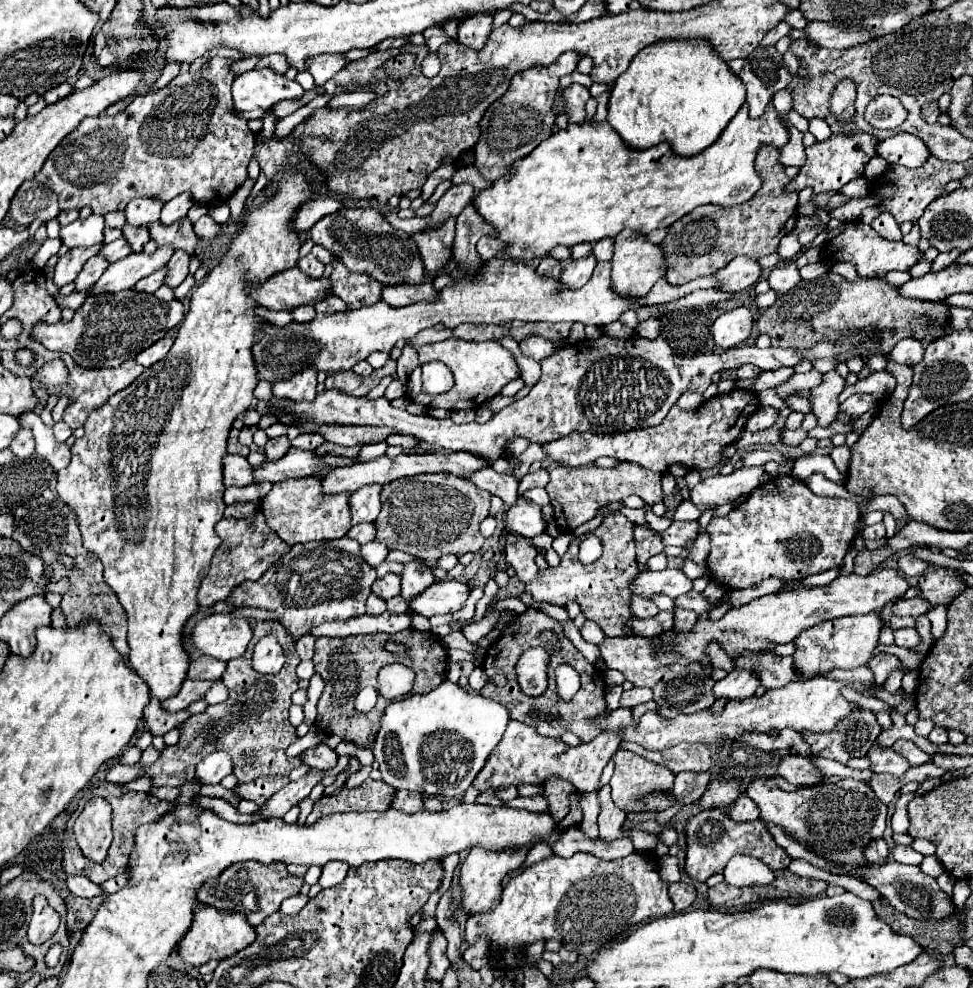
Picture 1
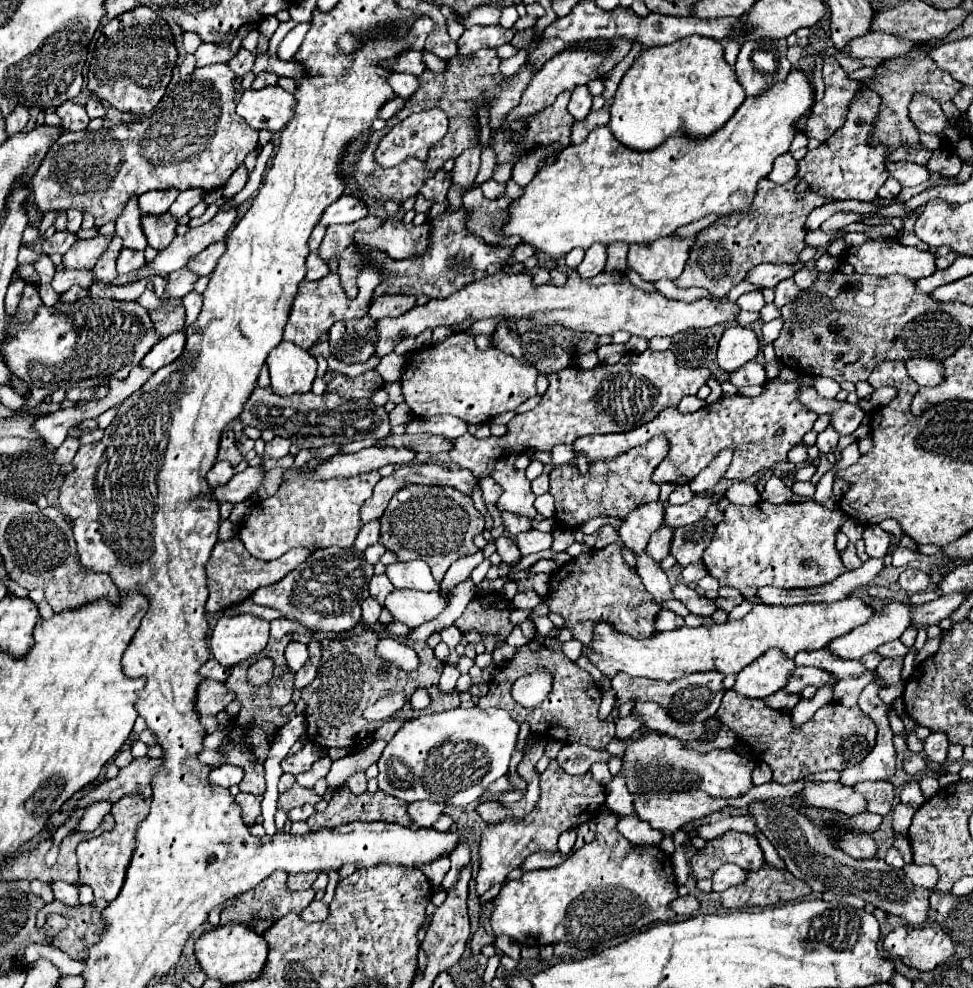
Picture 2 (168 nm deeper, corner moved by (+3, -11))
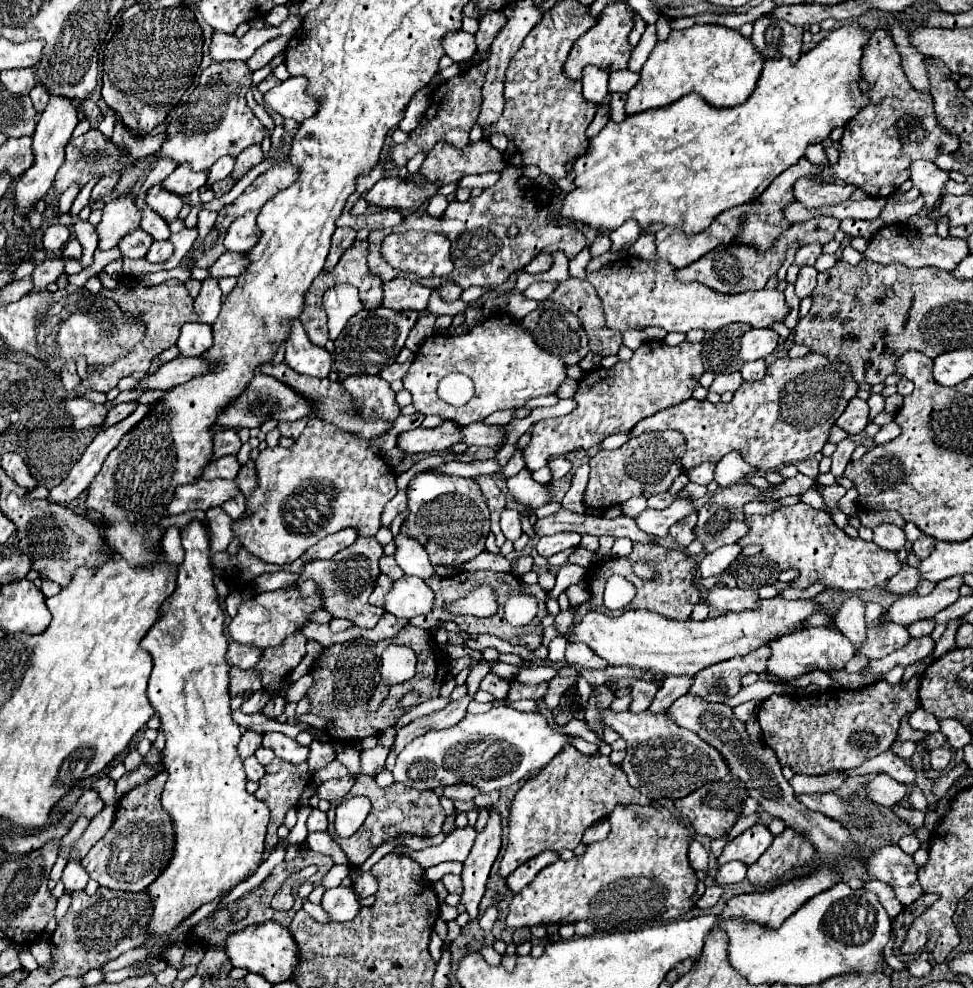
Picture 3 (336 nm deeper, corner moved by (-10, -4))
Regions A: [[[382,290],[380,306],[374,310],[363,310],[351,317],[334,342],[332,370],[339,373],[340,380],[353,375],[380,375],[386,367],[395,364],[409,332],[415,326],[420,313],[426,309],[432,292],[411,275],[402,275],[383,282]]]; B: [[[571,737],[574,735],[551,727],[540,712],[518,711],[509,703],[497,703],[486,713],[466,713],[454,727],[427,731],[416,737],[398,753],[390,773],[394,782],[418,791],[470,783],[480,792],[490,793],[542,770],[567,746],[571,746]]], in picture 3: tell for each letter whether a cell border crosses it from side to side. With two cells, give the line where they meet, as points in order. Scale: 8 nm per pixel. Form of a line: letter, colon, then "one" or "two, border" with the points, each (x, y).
A: two, border (380, 306), (395, 310), (408, 308), (420, 312)
B: one

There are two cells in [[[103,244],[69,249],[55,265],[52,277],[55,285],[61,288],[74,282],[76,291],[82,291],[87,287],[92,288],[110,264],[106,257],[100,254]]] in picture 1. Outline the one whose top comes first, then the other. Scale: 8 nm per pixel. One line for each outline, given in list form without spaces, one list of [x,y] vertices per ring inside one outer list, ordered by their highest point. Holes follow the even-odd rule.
[[[101,243],[98,244],[98,246],[87,248],[79,247],[69,249],[67,254],[63,255],[55,265],[55,272],[52,277],[52,281],[55,282],[55,285],[61,288],[63,285],[73,283],[86,261],[94,257],[94,255],[100,254],[103,244],[104,243]]]
[[[101,254],[94,255],[86,261],[77,278],[74,280],[76,291],[82,291],[87,287],[92,288],[93,284],[103,275],[109,267],[109,261]]]

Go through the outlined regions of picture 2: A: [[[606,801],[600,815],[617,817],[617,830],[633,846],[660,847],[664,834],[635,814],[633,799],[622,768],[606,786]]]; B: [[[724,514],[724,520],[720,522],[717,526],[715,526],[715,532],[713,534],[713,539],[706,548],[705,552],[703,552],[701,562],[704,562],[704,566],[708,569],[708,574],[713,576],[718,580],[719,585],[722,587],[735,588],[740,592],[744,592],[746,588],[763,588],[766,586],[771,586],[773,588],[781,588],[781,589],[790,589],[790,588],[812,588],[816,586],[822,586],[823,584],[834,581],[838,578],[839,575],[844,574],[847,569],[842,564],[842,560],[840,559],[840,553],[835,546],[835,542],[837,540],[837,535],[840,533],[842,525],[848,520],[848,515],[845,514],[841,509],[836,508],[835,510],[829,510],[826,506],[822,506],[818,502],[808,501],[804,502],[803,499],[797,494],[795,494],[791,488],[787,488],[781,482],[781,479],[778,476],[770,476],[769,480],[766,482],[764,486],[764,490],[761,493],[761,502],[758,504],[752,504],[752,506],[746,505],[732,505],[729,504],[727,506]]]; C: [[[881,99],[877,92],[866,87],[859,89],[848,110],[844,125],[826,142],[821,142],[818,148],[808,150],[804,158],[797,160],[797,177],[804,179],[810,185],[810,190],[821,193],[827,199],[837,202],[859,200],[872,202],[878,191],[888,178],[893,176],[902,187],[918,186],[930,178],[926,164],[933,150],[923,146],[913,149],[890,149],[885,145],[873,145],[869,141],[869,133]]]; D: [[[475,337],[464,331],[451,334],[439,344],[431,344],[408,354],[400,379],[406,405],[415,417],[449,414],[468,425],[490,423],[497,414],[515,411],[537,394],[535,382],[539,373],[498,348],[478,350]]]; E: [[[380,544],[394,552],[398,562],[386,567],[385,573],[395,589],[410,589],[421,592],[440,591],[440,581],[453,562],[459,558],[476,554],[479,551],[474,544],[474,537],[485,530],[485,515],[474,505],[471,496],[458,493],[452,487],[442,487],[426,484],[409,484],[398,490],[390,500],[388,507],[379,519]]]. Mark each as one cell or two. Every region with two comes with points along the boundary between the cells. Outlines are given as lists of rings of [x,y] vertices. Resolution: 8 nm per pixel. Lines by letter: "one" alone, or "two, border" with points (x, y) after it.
A: two, border (604, 803), (620, 813), (634, 813)
B: two, border (761, 500), (765, 499), (774, 503), (803, 501)
C: two, border (924, 165), (906, 159), (890, 160), (885, 164), (885, 169), (889, 174)
D: one
E: two, border (398, 561), (423, 559), (430, 568), (432, 577), (439, 583)

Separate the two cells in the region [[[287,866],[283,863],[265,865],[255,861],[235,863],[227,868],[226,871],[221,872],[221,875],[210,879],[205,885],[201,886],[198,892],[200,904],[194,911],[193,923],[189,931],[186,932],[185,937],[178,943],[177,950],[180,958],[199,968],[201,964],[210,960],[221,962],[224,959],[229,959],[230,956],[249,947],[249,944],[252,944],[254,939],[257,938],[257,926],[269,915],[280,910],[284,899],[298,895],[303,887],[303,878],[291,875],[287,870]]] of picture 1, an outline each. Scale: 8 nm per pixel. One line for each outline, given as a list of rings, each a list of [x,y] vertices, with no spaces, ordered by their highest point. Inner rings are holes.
[[[255,861],[235,863],[201,886],[198,900],[200,904],[220,911],[239,911],[245,914],[250,925],[257,928],[269,915],[280,910],[284,899],[298,895],[303,887],[303,878],[291,875],[287,866],[283,863],[265,865]]]
[[[198,904],[194,911],[194,920],[185,937],[178,943],[178,955],[181,959],[195,967],[210,960],[218,962],[229,959],[257,938],[256,928],[249,924],[245,914],[239,911],[220,911],[209,905]]]

